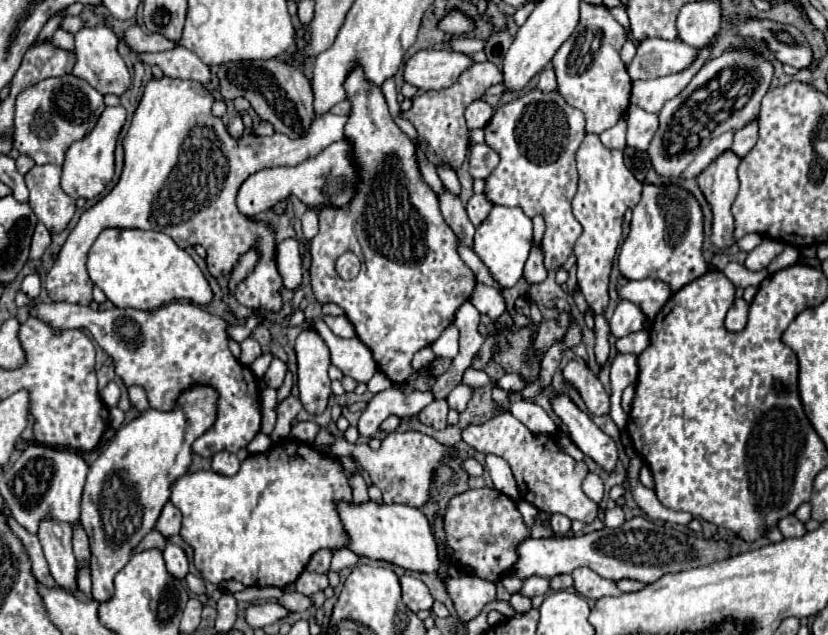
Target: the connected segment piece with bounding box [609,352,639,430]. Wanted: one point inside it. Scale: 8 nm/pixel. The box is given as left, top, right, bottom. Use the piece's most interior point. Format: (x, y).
(624, 367)

